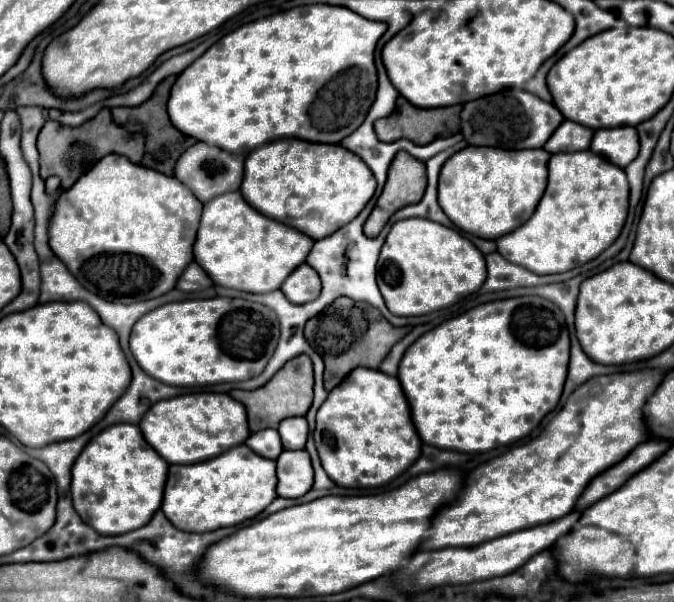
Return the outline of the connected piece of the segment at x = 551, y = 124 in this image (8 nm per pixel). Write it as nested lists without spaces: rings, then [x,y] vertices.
[[[509,88],[491,96],[467,102],[461,112],[461,132],[471,146],[501,146],[501,148],[543,148],[547,138],[563,122],[553,104],[535,98],[535,94]]]

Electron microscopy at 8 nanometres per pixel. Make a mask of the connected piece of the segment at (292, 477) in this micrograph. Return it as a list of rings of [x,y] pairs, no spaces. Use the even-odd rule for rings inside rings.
[[[285,450],[277,458],[277,494],[301,498],[313,486],[313,466],[307,450]]]

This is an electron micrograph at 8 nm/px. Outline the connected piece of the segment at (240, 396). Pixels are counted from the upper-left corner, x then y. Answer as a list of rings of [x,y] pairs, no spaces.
[[[299,354],[291,358],[265,386],[257,390],[231,390],[229,392],[235,400],[247,406],[249,414],[249,430],[259,432],[265,428],[277,428],[281,420],[291,416],[305,416],[313,402],[313,364],[307,354]]]

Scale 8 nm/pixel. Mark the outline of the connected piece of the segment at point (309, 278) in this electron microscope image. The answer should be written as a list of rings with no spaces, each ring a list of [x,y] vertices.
[[[301,264],[281,286],[285,298],[293,304],[305,304],[315,300],[321,294],[321,280],[319,274],[309,266]]]

